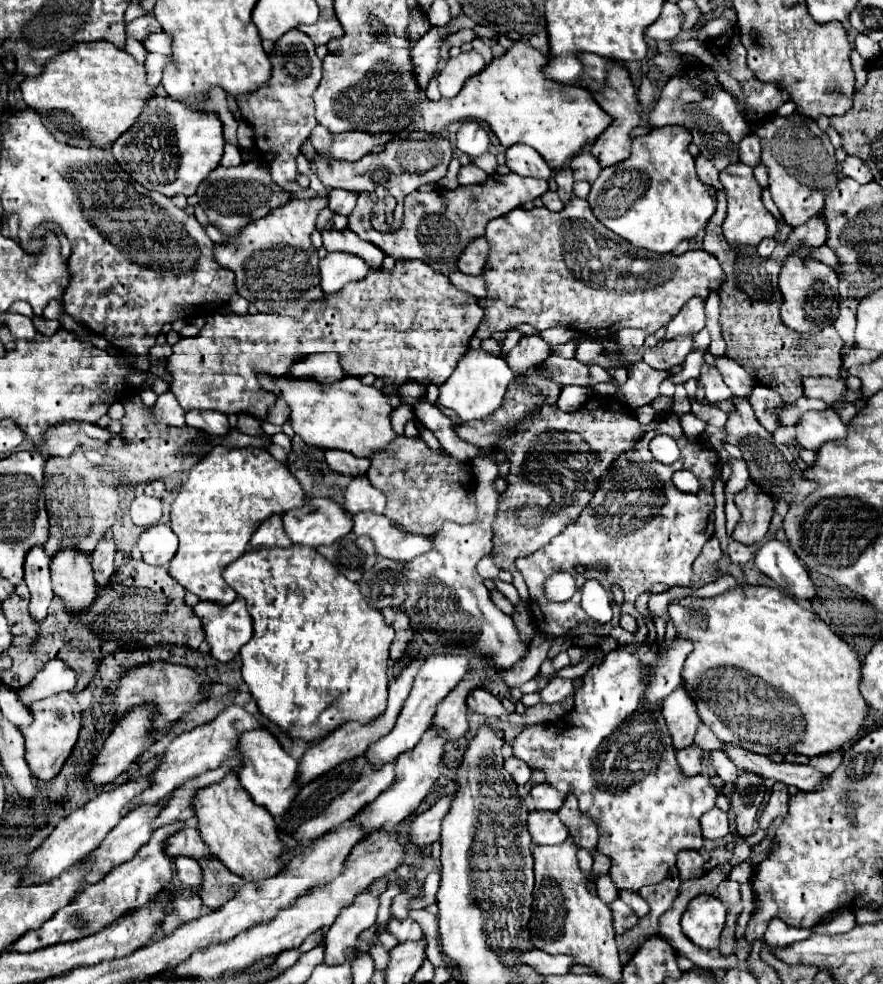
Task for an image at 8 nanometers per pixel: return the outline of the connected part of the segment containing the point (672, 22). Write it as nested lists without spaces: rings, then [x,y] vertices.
[[[666,2],[662,8],[660,18],[648,26],[646,36],[660,42],[660,40],[676,40],[678,34],[682,32],[682,24],[684,24],[684,14],[680,12],[680,8],[672,2]]]

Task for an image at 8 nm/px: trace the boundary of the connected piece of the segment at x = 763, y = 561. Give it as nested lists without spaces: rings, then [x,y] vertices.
[[[766,542],[756,552],[754,562],[766,576],[770,576],[776,584],[784,586],[790,594],[794,594],[796,600],[810,600],[816,596],[806,566],[798,560],[798,556],[788,548],[786,542]]]

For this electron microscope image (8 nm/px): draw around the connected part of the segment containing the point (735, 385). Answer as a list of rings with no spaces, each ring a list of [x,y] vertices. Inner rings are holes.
[[[718,358],[716,368],[720,370],[726,386],[732,390],[736,398],[748,398],[756,386],[756,380],[752,374],[748,374],[740,364],[728,358]]]

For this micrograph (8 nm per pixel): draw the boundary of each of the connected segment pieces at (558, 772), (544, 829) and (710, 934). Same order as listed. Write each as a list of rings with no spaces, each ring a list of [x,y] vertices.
[[[644,640],[642,644],[632,644],[632,646],[618,646],[616,650],[608,652],[600,664],[592,666],[584,676],[582,676],[582,688],[576,692],[576,700],[574,700],[574,708],[564,716],[560,718],[558,722],[554,724],[536,724],[536,726],[526,726],[514,740],[514,756],[524,760],[530,768],[540,768],[548,774],[548,784],[556,786],[560,792],[574,792],[578,796],[578,802],[580,802],[580,810],[586,812],[596,824],[598,824],[598,832],[600,832],[600,840],[598,840],[598,850],[602,854],[606,854],[610,860],[612,860],[612,866],[610,866],[610,876],[614,880],[614,884],[620,888],[620,890],[632,890],[632,892],[638,892],[642,886],[646,884],[658,884],[662,880],[668,878],[670,874],[670,868],[676,864],[676,856],[678,852],[682,850],[700,850],[696,846],[696,840],[700,838],[700,816],[706,814],[714,804],[716,804],[716,798],[718,798],[718,792],[716,788],[712,786],[710,778],[708,776],[702,776],[702,774],[696,774],[696,776],[686,776],[678,762],[676,762],[676,750],[672,746],[672,738],[670,738],[670,732],[668,732],[668,726],[662,718],[662,702],[664,698],[674,692],[680,684],[682,684],[682,670],[678,668],[678,664],[674,662],[660,662],[660,658],[664,660],[664,656],[660,656],[660,652],[650,652],[650,646],[648,646],[648,640]]]
[[[530,812],[528,834],[534,844],[560,844],[568,838],[568,828],[562,824],[558,814]]]
[[[700,894],[690,900],[686,912],[682,914],[682,932],[698,948],[718,948],[720,932],[724,928],[726,908],[716,900],[716,896]]]

